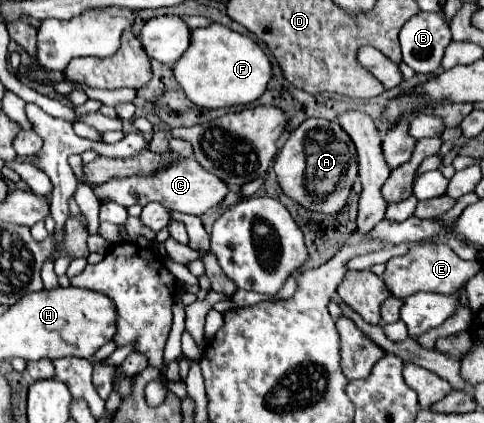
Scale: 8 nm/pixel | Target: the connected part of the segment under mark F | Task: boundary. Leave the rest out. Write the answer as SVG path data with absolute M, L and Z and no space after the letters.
M213 23L207 29L193 29L191 45L175 63L173 71L185 95L203 109L251 105L267 91L273 77L271 61L261 45L255 39L231 31L219 23Z

